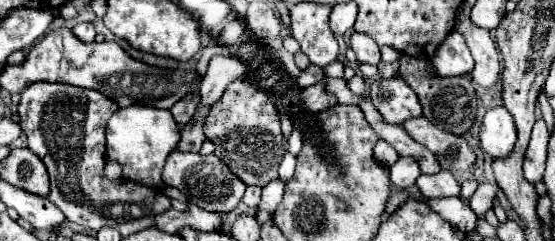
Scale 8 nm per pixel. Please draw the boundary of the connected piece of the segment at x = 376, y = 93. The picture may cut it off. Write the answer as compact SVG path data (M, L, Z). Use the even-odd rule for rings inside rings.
M382 78L372 82L368 96L386 124L404 124L410 118L422 116L418 96L402 78Z

